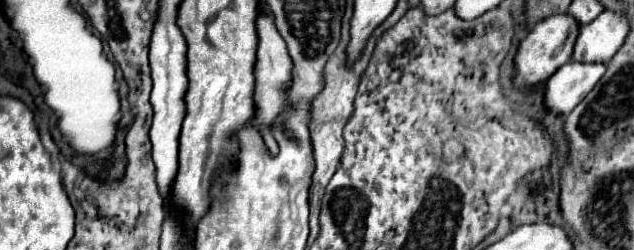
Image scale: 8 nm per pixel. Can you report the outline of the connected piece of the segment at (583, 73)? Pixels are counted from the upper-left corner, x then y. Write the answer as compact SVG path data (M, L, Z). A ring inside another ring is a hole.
M568 62L564 64L548 82L544 92L544 108L556 116L568 116L594 88L594 84L602 78L606 72L606 66L602 64L580 64L580 62Z

